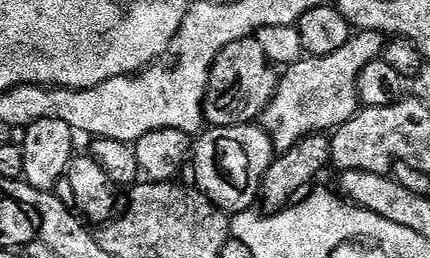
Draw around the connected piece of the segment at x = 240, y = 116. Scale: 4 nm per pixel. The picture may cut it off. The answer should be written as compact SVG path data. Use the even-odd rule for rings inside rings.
M258 37L242 38L233 40L233 44L225 44L209 76L207 95L203 101L204 119L212 127L252 125L273 100L279 79L280 75L269 56L265 56Z

